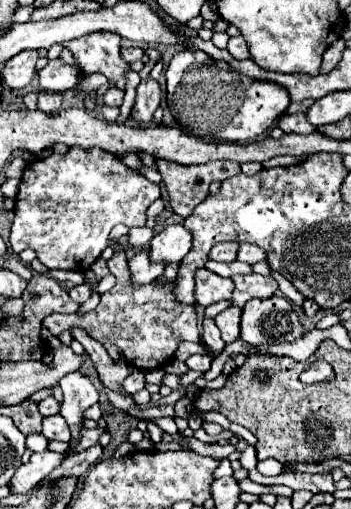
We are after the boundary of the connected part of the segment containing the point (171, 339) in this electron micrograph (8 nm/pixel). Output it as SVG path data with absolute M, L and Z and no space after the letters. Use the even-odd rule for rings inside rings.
M114 253L114 257L108 261L108 269L116 275L116 285L104 293L104 299L94 311L88 313L52 313L44 319L44 327L52 331L52 335L60 335L68 327L80 327L100 343L108 339L114 343L128 363L136 369L150 371L164 367L172 361L174 351L180 341L196 341L200 339L200 331L196 327L196 311L194 307L184 307L182 303L176 303L172 299L172 283L164 287L156 287L150 283L148 287L130 287L130 271L128 271L128 259L126 253Z

